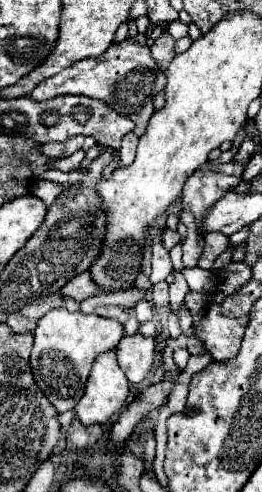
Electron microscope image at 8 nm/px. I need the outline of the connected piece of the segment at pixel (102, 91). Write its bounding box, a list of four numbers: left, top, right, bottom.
[26,33,166,137]

